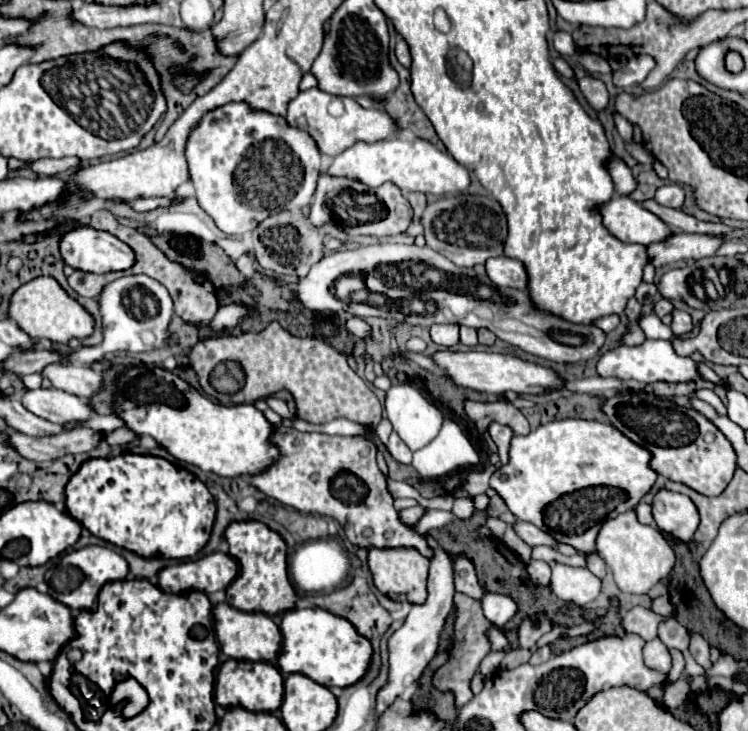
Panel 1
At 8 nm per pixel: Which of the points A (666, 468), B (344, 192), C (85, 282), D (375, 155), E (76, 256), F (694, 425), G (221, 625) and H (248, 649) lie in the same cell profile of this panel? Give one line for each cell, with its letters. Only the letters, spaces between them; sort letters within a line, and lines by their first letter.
A F
B
C
D
E
G H

